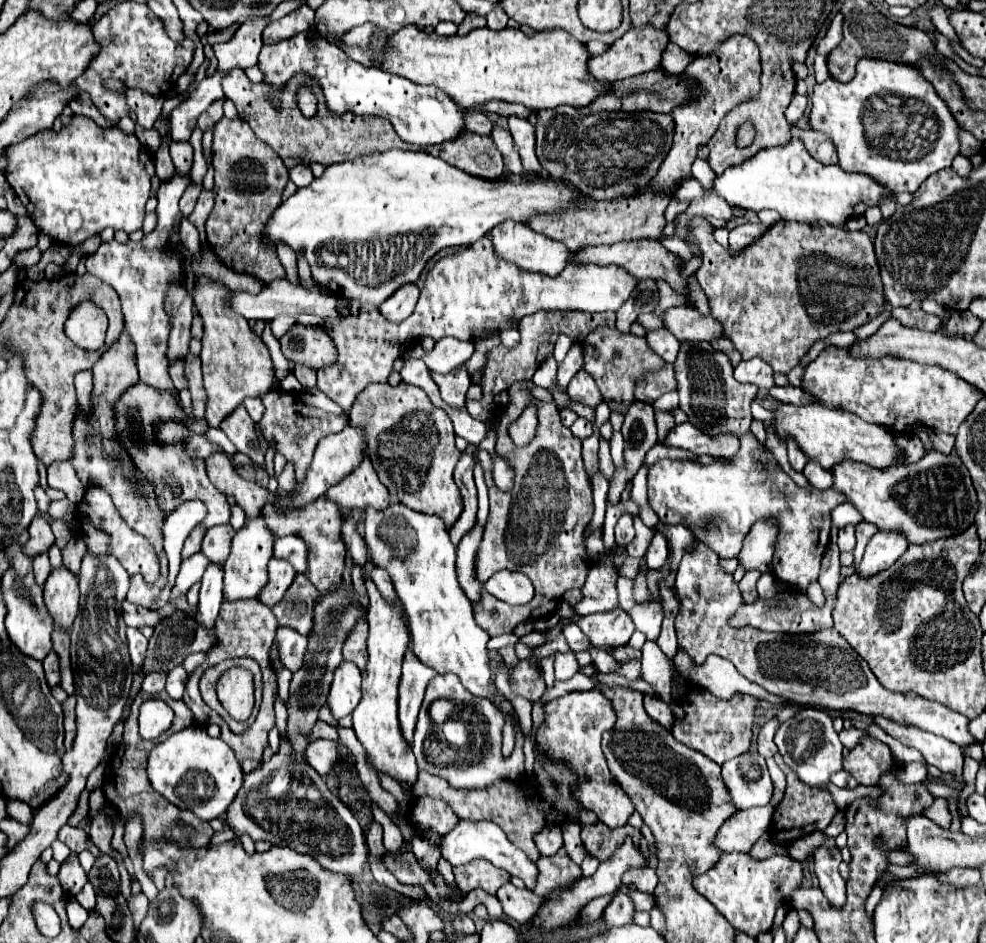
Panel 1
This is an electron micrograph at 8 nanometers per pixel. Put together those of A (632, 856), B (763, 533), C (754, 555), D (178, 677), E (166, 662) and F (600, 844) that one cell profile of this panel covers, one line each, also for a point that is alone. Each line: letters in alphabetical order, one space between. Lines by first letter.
A
B C
D
E
F

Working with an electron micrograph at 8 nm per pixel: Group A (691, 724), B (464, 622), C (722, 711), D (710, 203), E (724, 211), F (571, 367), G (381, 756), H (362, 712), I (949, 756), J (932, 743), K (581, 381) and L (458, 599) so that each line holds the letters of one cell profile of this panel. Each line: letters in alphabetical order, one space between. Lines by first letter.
A C
B L
D E
F
G H
I J
K

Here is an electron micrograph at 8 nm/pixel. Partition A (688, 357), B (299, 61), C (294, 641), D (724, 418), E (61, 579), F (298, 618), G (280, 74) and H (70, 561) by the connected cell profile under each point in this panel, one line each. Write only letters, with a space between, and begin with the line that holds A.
A D
B G
C
E
F
H

